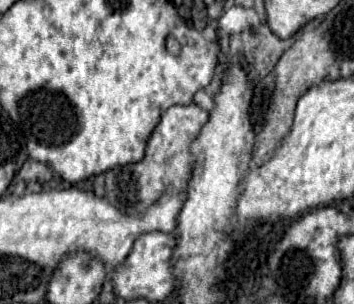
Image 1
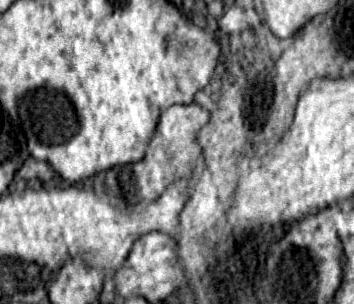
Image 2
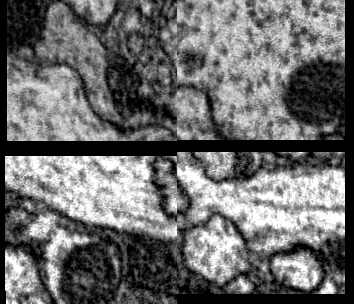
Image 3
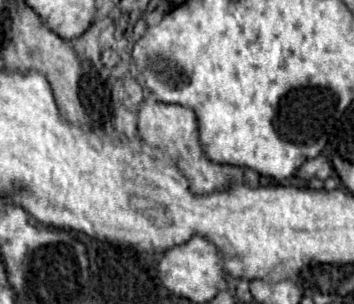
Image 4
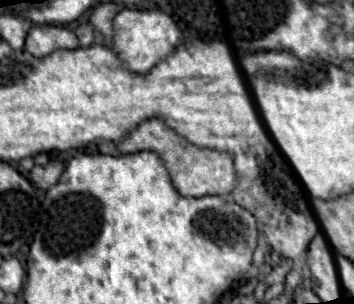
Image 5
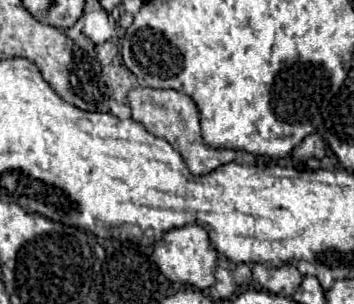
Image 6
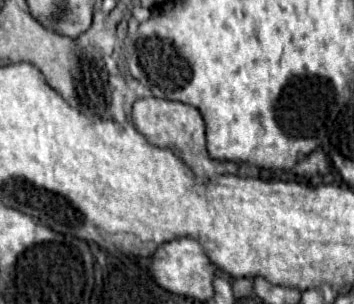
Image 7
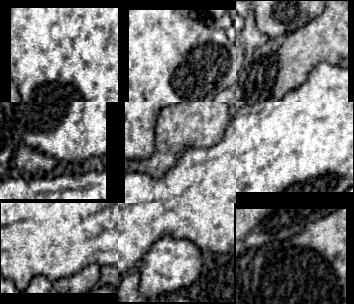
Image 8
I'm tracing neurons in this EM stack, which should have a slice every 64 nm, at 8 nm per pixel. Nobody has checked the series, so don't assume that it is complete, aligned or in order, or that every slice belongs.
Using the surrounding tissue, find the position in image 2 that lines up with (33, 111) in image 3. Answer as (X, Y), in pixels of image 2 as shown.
(349, 122)

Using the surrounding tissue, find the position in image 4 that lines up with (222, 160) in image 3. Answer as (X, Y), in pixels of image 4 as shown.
(205, 178)

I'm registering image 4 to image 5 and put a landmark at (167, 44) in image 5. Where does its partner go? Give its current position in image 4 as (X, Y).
(170, 258)

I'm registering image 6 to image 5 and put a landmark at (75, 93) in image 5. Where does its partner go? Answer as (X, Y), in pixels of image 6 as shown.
(264, 221)

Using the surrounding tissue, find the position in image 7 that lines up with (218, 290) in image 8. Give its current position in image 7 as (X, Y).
(132, 293)

